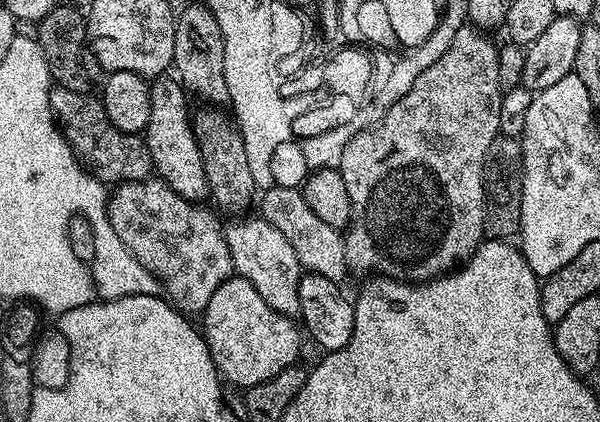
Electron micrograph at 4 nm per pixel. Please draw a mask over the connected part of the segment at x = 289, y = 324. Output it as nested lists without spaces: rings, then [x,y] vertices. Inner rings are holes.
[[[239,276],[226,279],[222,288],[218,288],[214,296],[210,296],[210,304],[206,304],[202,312],[203,318],[202,333],[208,341],[208,351],[225,383],[233,382],[234,385],[240,386],[239,388],[247,388],[254,384],[262,384],[262,380],[270,380],[270,376],[278,376],[282,368],[297,365],[300,334],[302,338],[301,327],[293,319],[274,312],[274,308],[270,308],[270,304],[266,304],[262,296],[258,296],[258,291],[254,289],[254,284],[250,284],[250,280]]]

